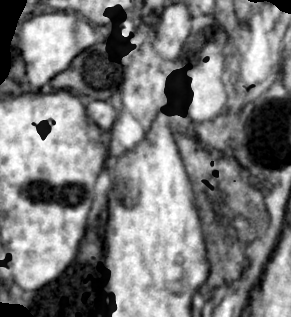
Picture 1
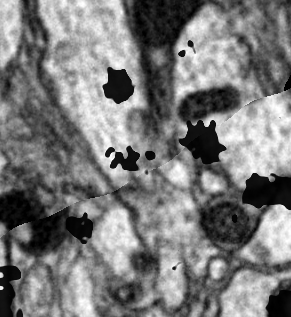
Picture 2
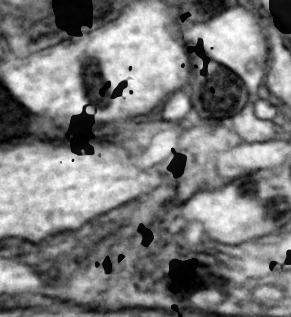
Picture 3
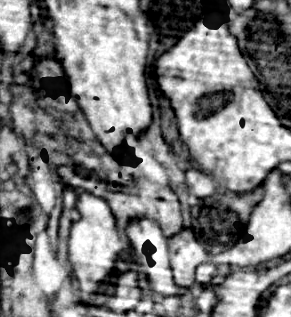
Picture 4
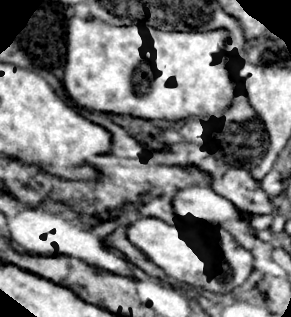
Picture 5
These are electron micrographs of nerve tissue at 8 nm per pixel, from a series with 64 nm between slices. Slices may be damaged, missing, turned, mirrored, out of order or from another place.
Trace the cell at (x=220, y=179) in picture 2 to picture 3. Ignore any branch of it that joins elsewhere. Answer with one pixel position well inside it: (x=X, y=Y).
(x=176, y=108)

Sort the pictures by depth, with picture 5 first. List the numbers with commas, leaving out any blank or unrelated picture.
5, 4, 3, 2, 1

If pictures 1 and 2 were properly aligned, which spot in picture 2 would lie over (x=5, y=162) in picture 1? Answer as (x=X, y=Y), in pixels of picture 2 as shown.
(x=289, y=108)

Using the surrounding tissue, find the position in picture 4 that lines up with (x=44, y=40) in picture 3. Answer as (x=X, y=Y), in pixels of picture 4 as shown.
(x=254, y=46)

